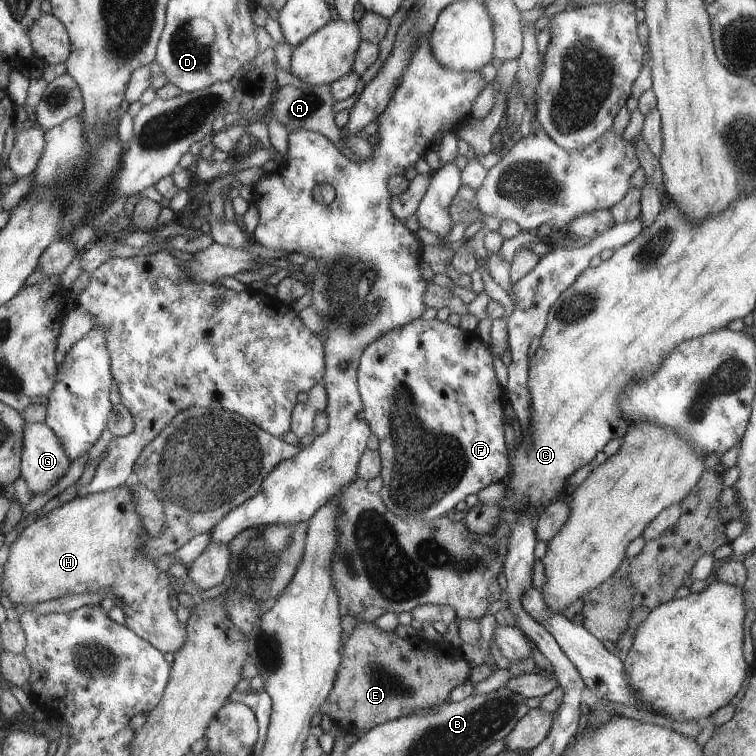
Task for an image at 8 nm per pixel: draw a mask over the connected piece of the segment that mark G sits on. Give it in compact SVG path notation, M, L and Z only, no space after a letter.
M27 422L26 436L24 436L23 478L29 485L29 490L34 494L46 494L54 488L70 470L72 460L68 449L64 448L63 440L59 433L47 422Z

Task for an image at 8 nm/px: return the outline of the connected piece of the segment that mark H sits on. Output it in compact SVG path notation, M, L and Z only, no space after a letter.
M120 484L118 488L77 496L70 502L50 511L37 522L31 522L10 547L10 556L4 566L2 593L16 605L33 607L37 604L64 598L71 594L100 592L112 588L112 598L120 598L126 614L126 625L139 633L144 640L155 645L160 652L176 652L184 646L186 626L182 626L168 602L168 576L158 572L152 564L152 556L144 556L143 518L137 511L136 496L130 488Z

